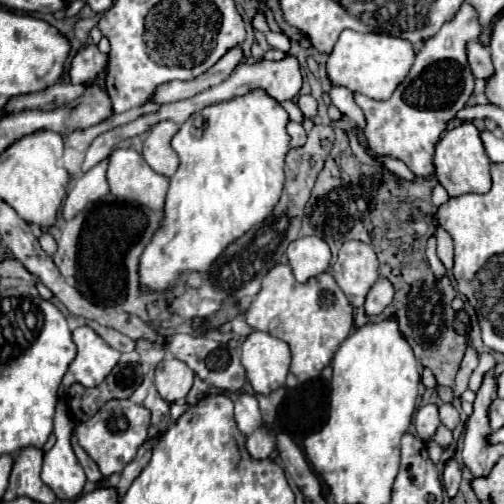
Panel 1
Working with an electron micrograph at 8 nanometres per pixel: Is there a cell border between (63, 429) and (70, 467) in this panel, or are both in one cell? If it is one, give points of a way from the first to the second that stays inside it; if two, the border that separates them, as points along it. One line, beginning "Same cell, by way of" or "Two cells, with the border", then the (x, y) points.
Same cell, by way of (68, 452)

